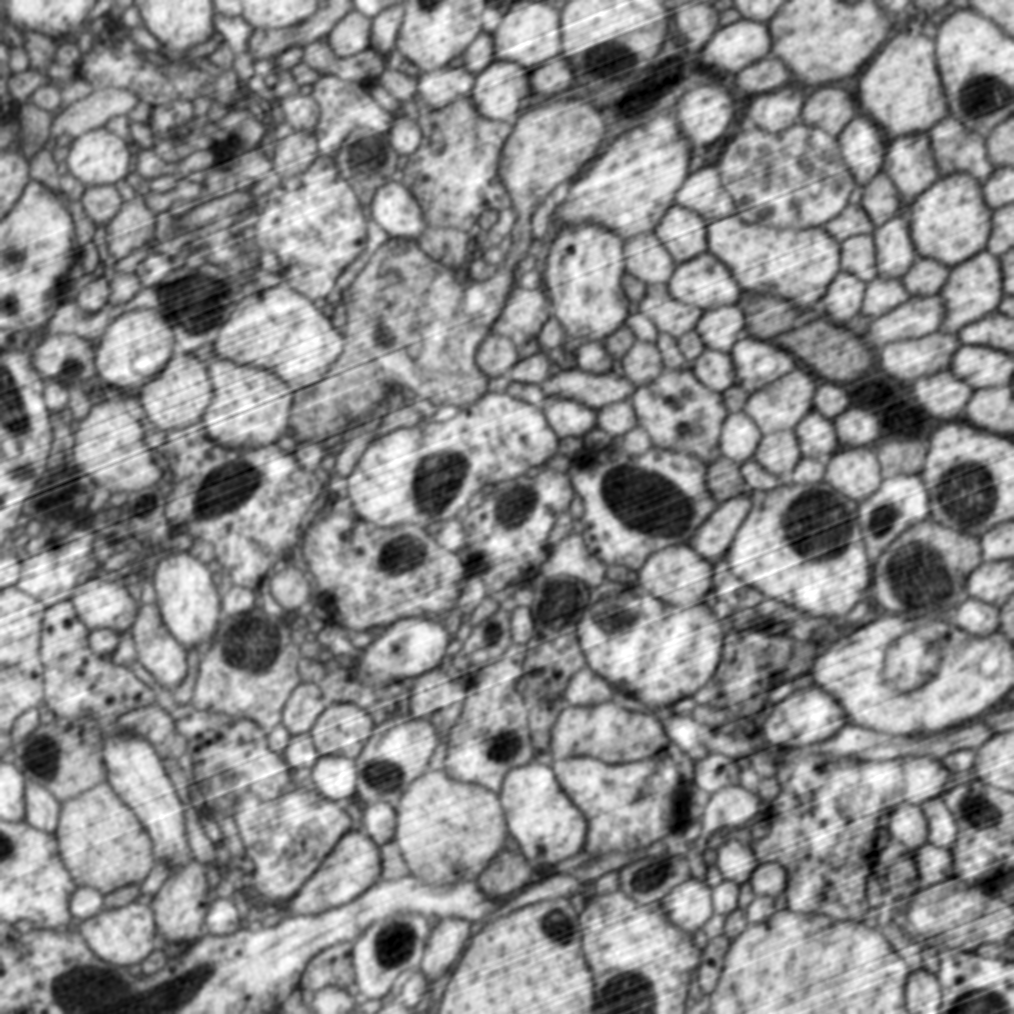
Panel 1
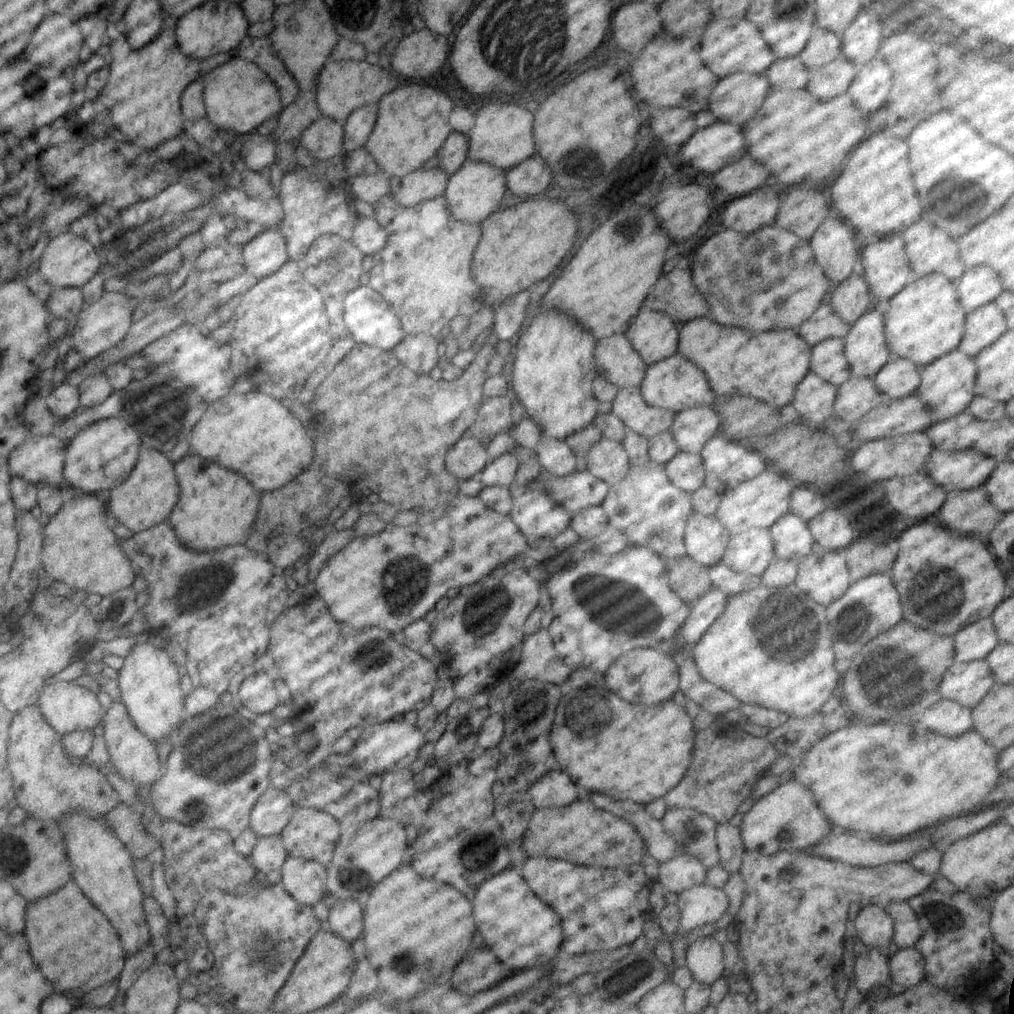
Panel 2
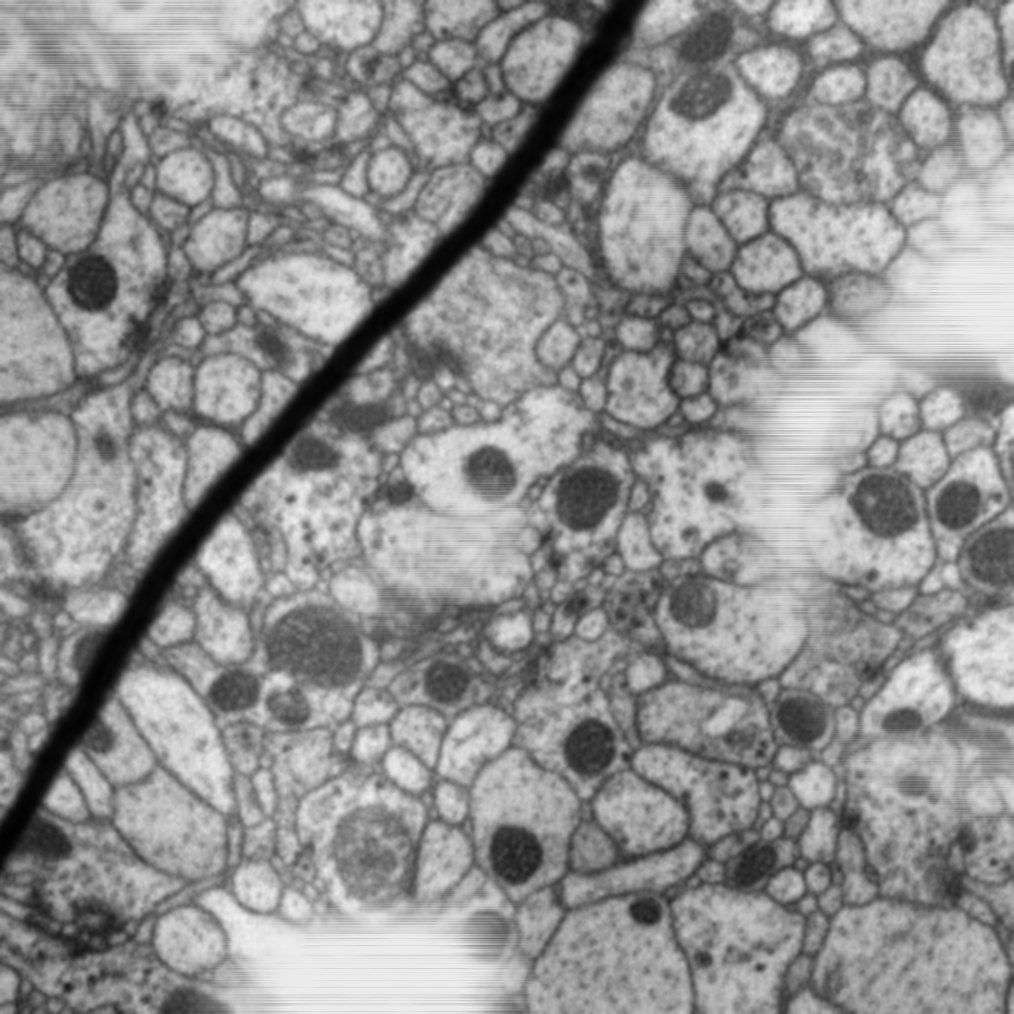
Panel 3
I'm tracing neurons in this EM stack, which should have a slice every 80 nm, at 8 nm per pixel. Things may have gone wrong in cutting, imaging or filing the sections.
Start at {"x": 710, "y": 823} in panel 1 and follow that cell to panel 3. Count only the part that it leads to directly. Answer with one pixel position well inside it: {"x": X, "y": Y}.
{"x": 813, "y": 785}

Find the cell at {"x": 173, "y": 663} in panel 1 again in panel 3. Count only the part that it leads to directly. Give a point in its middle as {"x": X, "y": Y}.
{"x": 224, "y": 636}

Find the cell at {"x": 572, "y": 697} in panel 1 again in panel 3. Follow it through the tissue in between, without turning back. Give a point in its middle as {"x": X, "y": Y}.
{"x": 645, "y": 671}

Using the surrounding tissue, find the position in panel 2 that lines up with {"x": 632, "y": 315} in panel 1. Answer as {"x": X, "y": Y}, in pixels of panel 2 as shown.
{"x": 602, "y": 420}

